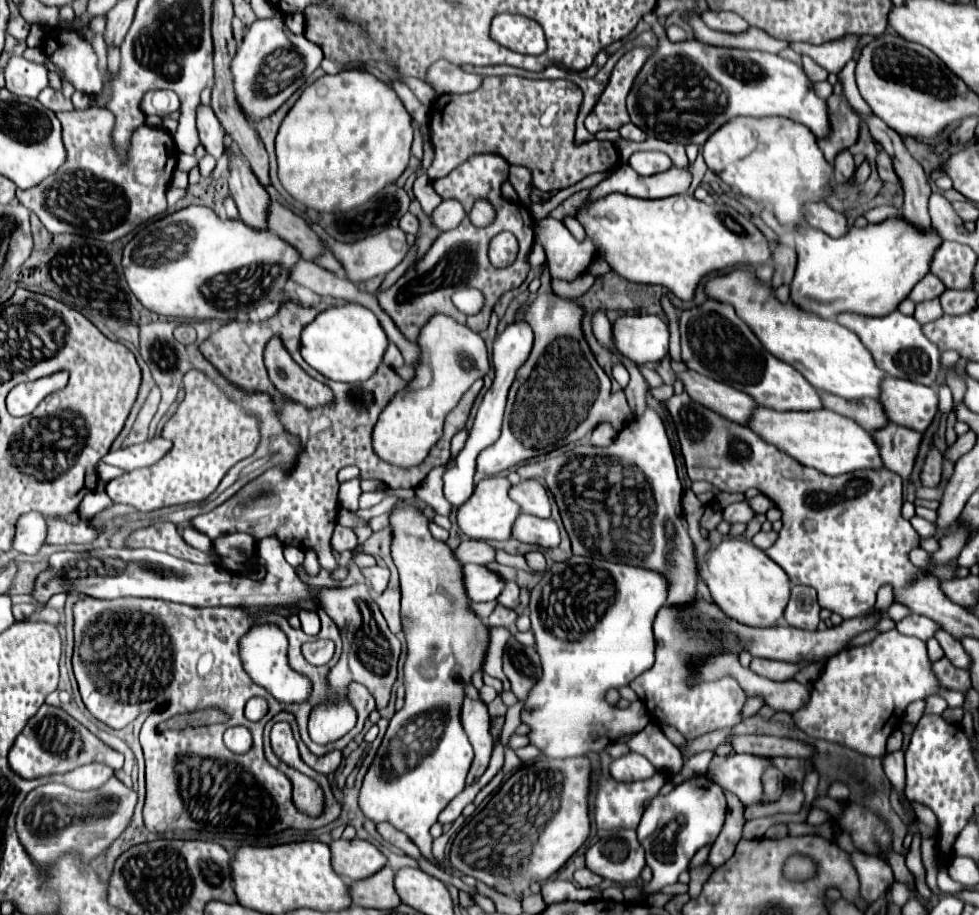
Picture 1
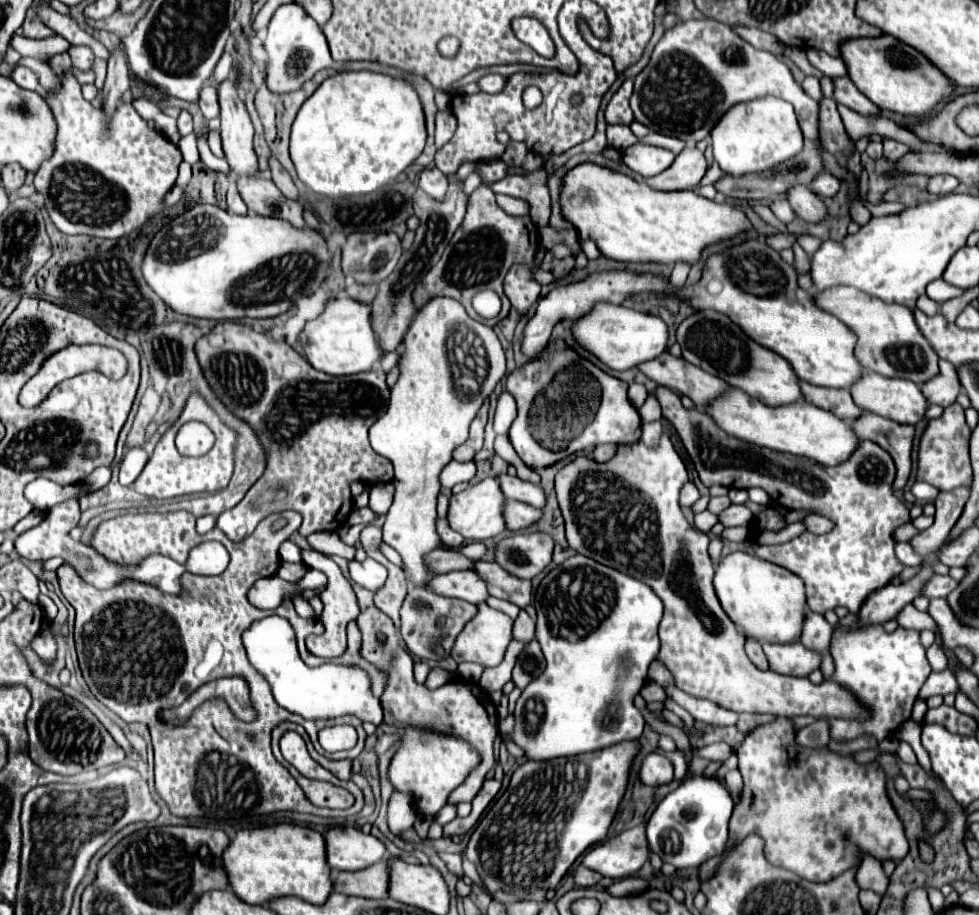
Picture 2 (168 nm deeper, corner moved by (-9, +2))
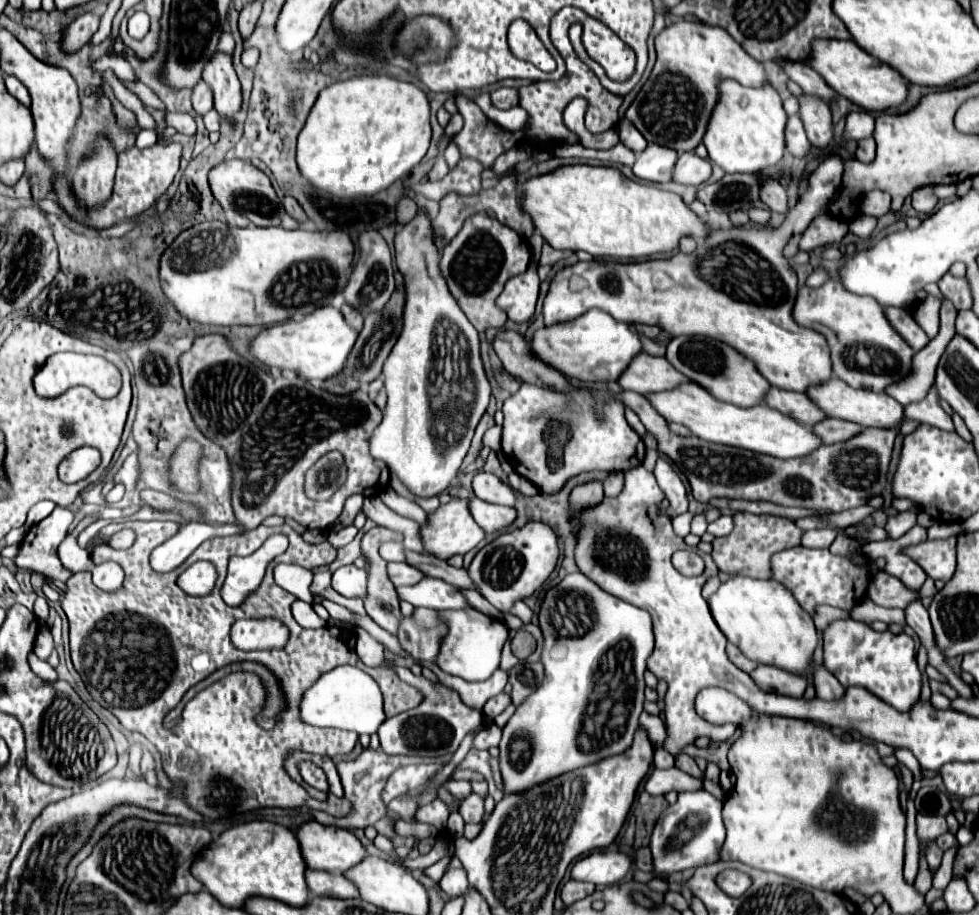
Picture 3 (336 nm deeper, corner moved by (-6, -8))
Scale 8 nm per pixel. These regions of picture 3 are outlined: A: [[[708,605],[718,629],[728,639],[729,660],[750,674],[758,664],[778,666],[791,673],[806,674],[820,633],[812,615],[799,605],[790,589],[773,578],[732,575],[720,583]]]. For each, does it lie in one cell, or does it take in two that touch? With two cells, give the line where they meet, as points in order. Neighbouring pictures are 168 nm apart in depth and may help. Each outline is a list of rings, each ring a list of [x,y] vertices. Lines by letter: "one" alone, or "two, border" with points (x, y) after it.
A: two, border (728, 642), (732, 642), (757, 664)

